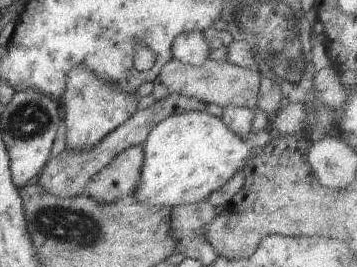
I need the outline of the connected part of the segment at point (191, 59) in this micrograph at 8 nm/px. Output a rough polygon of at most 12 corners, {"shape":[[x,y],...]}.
{"shape":[[201,32],[173,41],[171,57],[201,67],[211,50]]}

